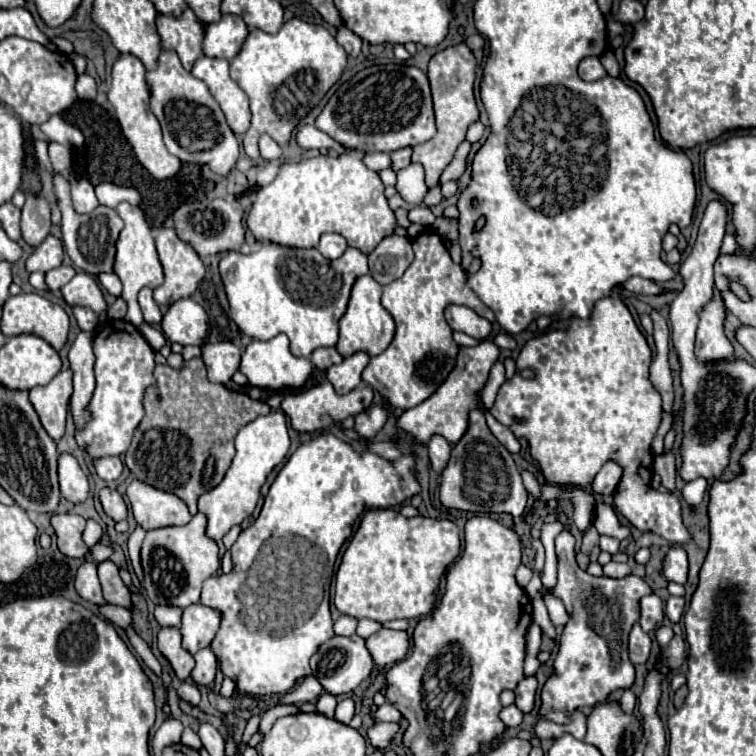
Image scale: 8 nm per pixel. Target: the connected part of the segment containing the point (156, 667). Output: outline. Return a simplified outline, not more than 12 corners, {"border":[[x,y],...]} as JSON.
{"border":[[133,627],[125,633],[136,653],[158,676],[162,667],[149,645],[141,639]]}

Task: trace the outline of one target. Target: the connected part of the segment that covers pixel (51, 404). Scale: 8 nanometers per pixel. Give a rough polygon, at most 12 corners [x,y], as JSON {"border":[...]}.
{"border":[[59,371],[29,399],[51,439],[65,433],[73,371]]}

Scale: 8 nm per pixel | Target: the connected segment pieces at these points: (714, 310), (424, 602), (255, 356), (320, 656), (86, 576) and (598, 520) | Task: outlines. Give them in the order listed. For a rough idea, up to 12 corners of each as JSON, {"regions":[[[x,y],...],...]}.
{"regions":[[[721,293],[699,311],[699,361],[733,357]],[[371,509],[335,575],[339,613],[431,613],[461,549],[449,519]],[[283,333],[251,341],[241,359],[249,383],[299,389],[313,365]],[[359,635],[333,637],[311,657],[331,695],[355,691],[373,659]],[[83,563],[75,589],[95,605],[107,603],[101,595],[97,567]],[[597,505],[593,525],[601,535],[617,539],[631,536],[617,511]]]}

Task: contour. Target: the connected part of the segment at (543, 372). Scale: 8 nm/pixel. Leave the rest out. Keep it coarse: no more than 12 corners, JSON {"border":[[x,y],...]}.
{"border":[[619,297],[525,343],[491,415],[545,481],[589,487],[689,543],[653,491],[661,395]]}

